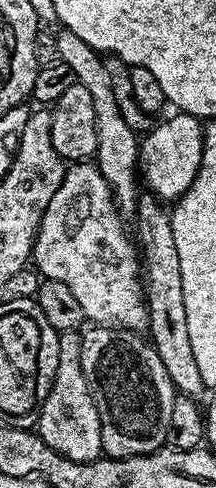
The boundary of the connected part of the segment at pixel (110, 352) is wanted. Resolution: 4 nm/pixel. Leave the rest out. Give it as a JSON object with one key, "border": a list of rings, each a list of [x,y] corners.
{"border":[[[92,326],[82,335],[82,374],[90,386],[102,430],[102,452],[108,458],[130,458],[159,452],[169,443],[170,410],[177,398],[162,358],[143,335],[115,326]]]}

